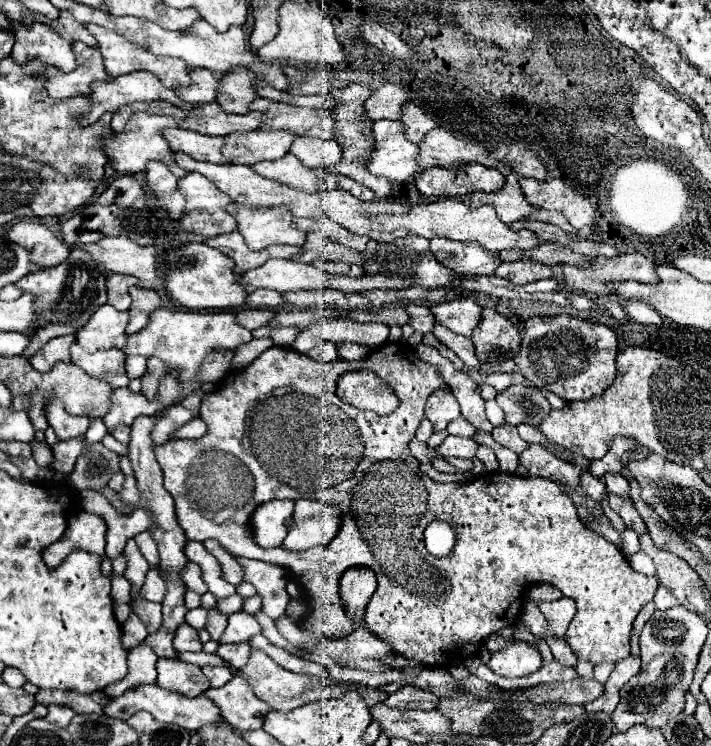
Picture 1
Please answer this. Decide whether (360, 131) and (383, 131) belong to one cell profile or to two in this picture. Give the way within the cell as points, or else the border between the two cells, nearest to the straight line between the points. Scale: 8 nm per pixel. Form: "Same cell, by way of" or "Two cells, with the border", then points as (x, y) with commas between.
Two cells, with the border (373, 121), (371, 129), (375, 144), (373, 145), (366, 168), (374, 176), (384, 177), (395, 185)

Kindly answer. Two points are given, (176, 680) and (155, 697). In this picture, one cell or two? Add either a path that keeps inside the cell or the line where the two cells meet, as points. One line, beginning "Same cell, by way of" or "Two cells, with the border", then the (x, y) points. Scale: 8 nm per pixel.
Two cells, with the border (156, 683), (159, 684), (160, 688), (165, 688), (170, 692), (177, 692), (188, 698), (195, 698), (200, 696), (200, 694), (205, 694)

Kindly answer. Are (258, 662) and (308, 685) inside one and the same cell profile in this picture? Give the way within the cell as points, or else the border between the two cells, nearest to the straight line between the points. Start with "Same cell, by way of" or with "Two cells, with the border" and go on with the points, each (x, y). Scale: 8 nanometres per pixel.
Same cell, by way of (301, 680)

